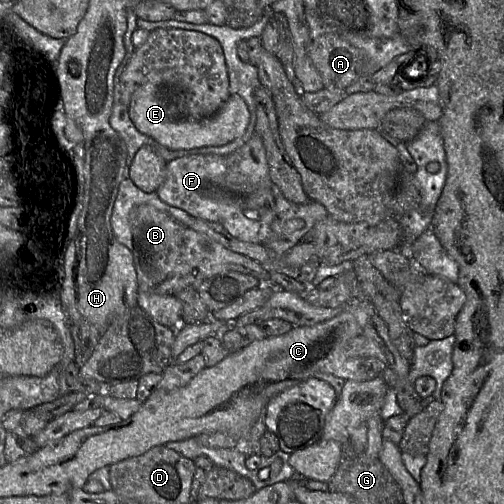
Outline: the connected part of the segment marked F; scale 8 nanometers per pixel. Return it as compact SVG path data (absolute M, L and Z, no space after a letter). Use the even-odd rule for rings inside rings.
M195 154L167 163L167 175L156 193L166 204L190 215L220 223L231 235L248 242L264 243L273 237L271 224L275 218L275 185L253 193L239 193L226 184L226 156Z

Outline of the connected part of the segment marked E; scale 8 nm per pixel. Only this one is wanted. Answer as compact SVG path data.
M147 81L131 95L129 116L137 130L170 150L224 145L241 137L250 122L247 104L238 94L231 94L214 115L204 119L181 117L179 112L178 93L171 86L153 85Z

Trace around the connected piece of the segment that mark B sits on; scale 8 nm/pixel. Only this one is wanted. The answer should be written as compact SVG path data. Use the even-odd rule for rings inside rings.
M140 204L130 214L133 236L133 258L138 292L175 296L186 288L196 288L204 280L226 272L239 272L256 277L262 285L274 285L270 272L258 261L233 252L172 218L150 204Z

